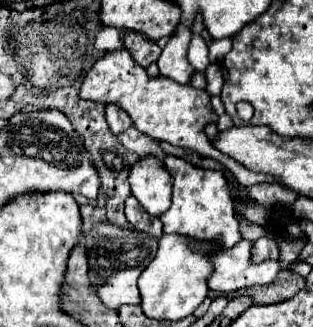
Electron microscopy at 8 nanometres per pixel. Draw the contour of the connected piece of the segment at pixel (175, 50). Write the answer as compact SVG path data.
M180 25L158 59L160 73L182 85L188 85L192 75L196 73L196 69L188 61L188 45L190 45L190 29Z

